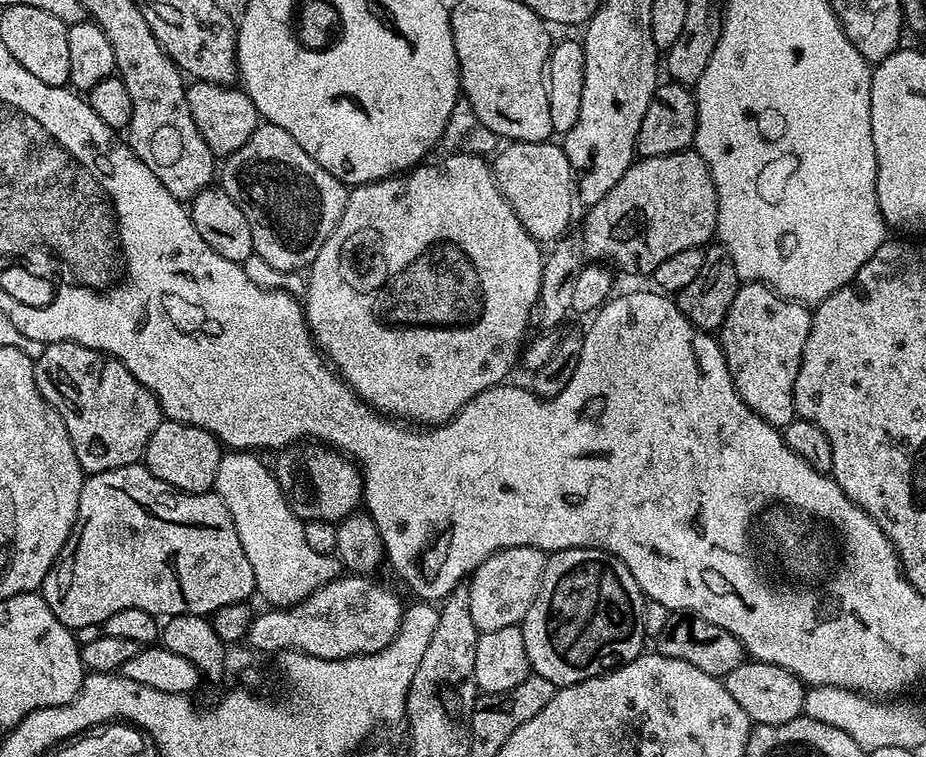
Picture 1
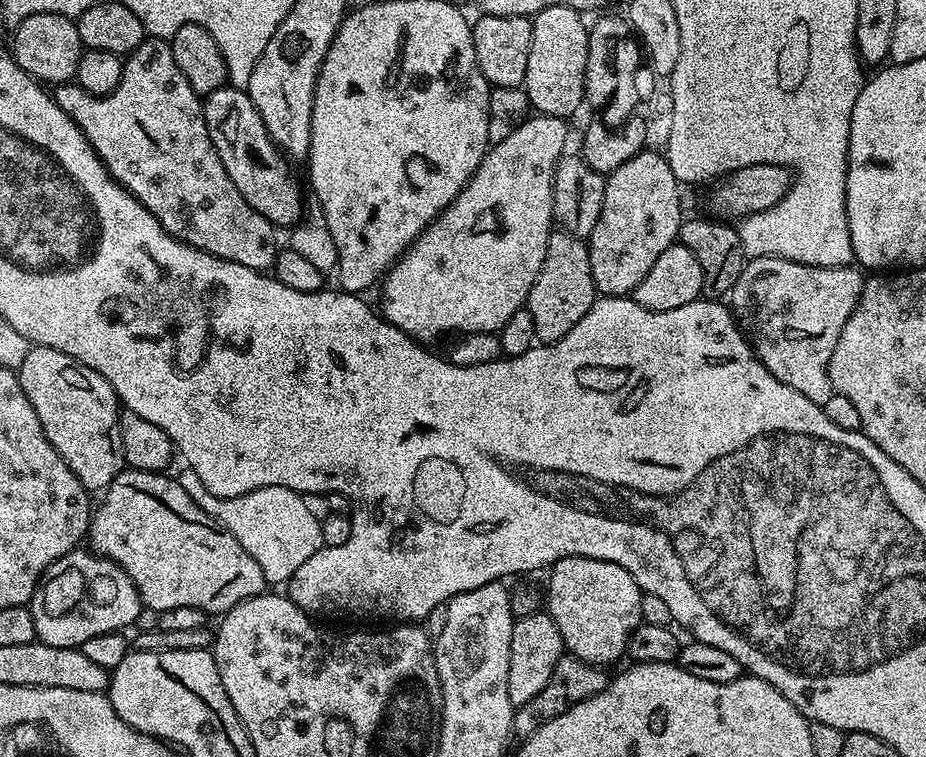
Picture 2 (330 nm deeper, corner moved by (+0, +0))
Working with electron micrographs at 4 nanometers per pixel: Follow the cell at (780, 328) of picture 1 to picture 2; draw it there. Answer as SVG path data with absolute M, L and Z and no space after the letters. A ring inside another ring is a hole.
M757 256L745 263L738 282L732 287L730 307L740 331L744 333L744 337L752 345L756 357L764 363L766 370L770 370L770 374L774 374L778 382L786 382L786 386L794 386L798 394L806 394L810 402L822 406L833 394L828 373L830 354L834 354L838 334L842 334L842 326L846 326L846 318L850 318L854 310L864 289L864 282L865 277L861 269L856 266L819 268L786 258Z

